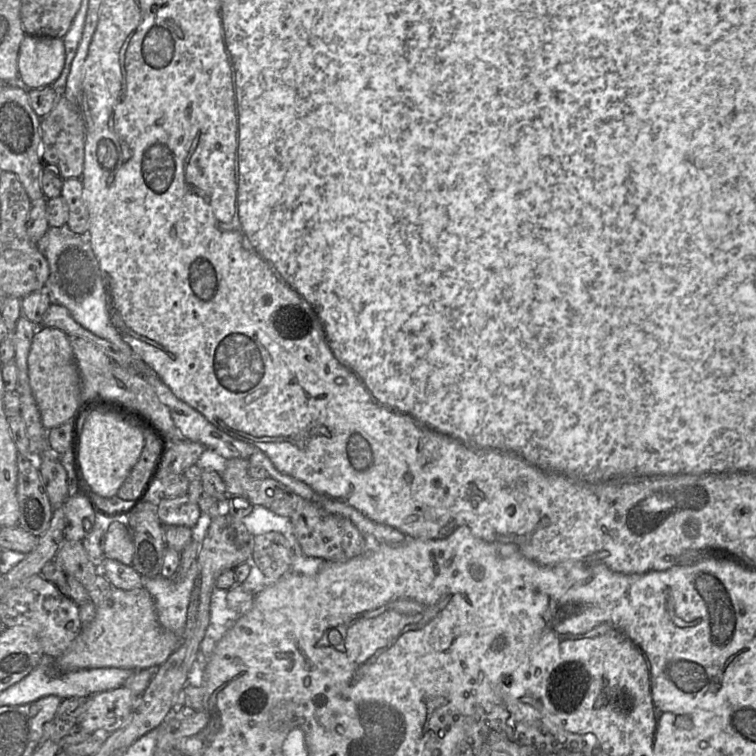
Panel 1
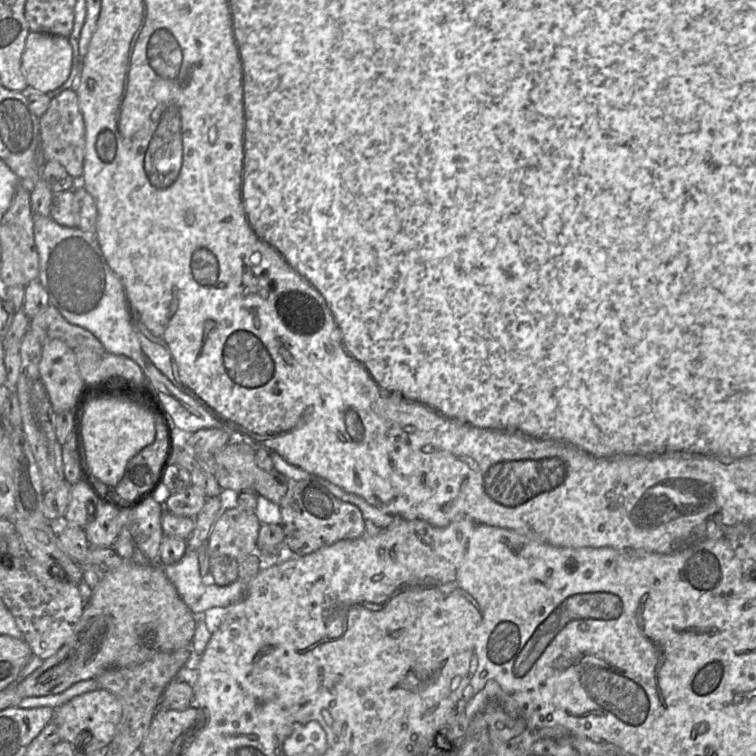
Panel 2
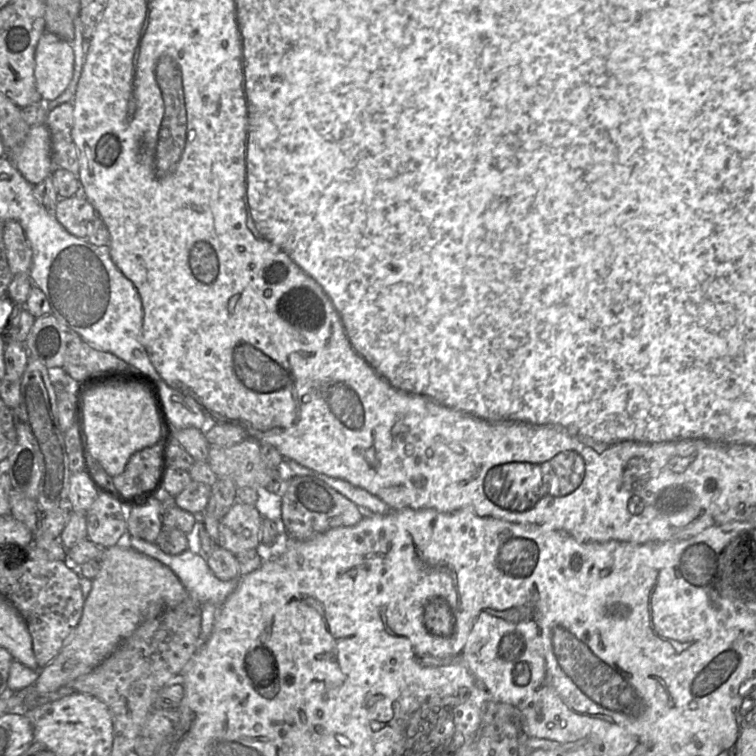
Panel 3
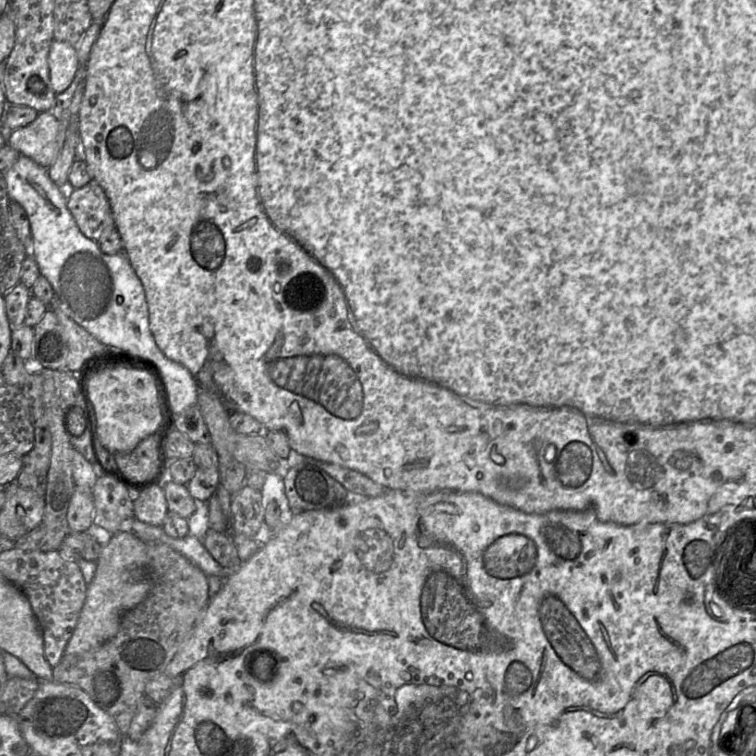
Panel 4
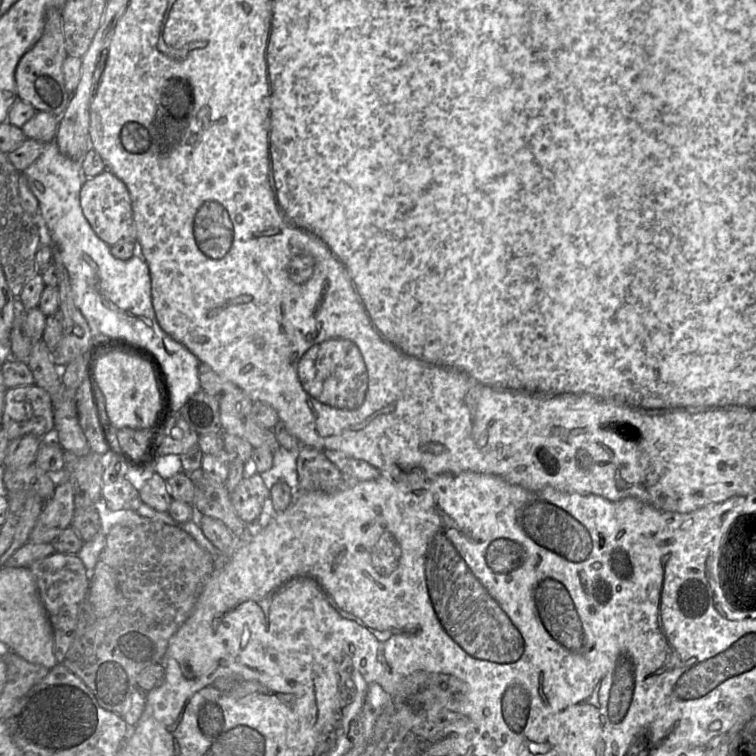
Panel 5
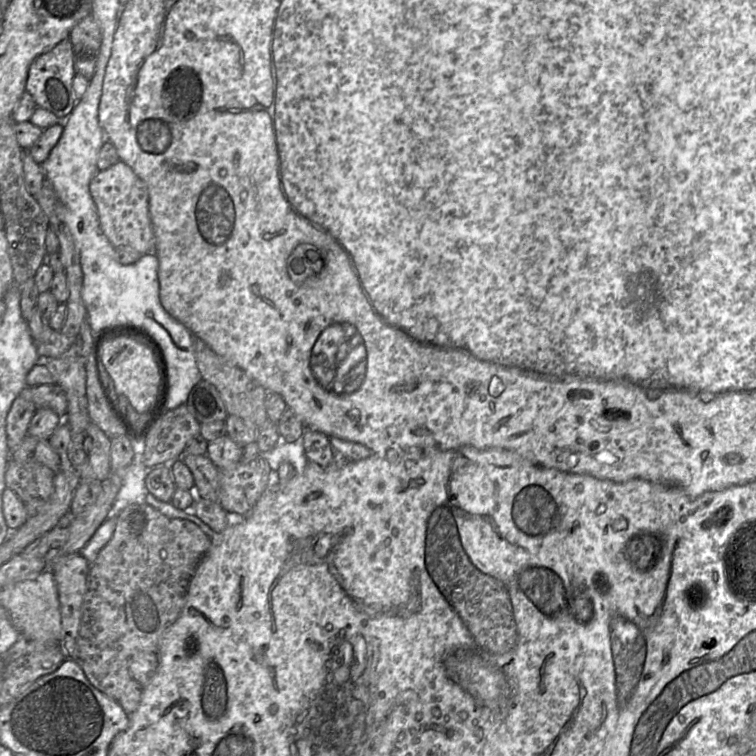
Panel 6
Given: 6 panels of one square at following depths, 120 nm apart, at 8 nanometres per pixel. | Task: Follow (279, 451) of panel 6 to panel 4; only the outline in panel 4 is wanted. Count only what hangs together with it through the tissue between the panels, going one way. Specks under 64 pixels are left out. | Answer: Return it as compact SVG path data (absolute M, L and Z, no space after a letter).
M291 449L290 450L290 454L288 457L286 458L280 458L279 459L279 462L278 462L278 467L276 468L276 470L274 472L271 472L271 473L268 473L267 474L267 477L265 479L265 482L264 482L264 485L261 489L261 494L262 494L262 504L263 504L263 508L264 508L264 511L265 511L265 508L268 506L268 504L272 501L276 502L276 504L279 506L280 508L280 525L278 527L278 529L275 531L275 533L271 536L268 536L268 538L266 539L266 541L264 541L264 543L266 543L271 537L273 537L276 533L278 533L286 524L288 524L291 520L291 517L292 517L292 511L289 507L289 503L288 503L288 500L287 500L287 497L285 495L285 489L284 489L284 477L286 476L286 474L288 473L289 469L291 467L293 467L296 462L297 462L297 457L300 457L300 456L296 456L296 453Z

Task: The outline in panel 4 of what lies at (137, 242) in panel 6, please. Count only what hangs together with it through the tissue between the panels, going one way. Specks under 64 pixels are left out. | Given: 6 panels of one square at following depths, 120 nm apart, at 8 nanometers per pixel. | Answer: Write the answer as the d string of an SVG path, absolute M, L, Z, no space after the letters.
M94 180L72 191L67 208L80 231L91 240L98 242L105 232L117 229L107 195Z

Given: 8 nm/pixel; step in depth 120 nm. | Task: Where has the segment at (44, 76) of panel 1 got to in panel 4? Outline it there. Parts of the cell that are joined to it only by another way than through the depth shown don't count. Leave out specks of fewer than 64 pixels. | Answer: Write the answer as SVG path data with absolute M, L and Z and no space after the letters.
M54 40L48 55L48 66L52 87L60 94L71 84L80 66L76 47Z

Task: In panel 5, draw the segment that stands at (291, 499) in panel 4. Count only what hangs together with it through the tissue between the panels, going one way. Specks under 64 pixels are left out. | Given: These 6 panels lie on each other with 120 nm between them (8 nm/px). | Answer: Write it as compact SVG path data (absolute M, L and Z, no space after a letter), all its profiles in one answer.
M301 445L297 458L298 490L332 494L344 486L340 470L322 450Z

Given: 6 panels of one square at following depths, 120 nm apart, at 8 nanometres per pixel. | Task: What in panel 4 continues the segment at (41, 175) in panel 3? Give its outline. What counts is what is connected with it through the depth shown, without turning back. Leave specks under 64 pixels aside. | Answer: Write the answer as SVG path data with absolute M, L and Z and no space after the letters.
M44 111L28 125L7 134L7 144L41 166L49 168L61 147L61 118L57 112Z

